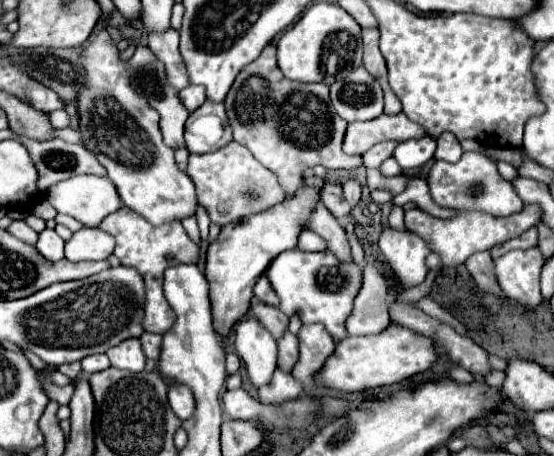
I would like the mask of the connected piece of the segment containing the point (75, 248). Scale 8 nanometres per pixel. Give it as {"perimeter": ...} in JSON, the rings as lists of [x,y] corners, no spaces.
{"perimeter":[[[82,228],[66,242],[66,258],[70,262],[80,260],[106,260],[114,252],[114,236],[100,228]]]}

